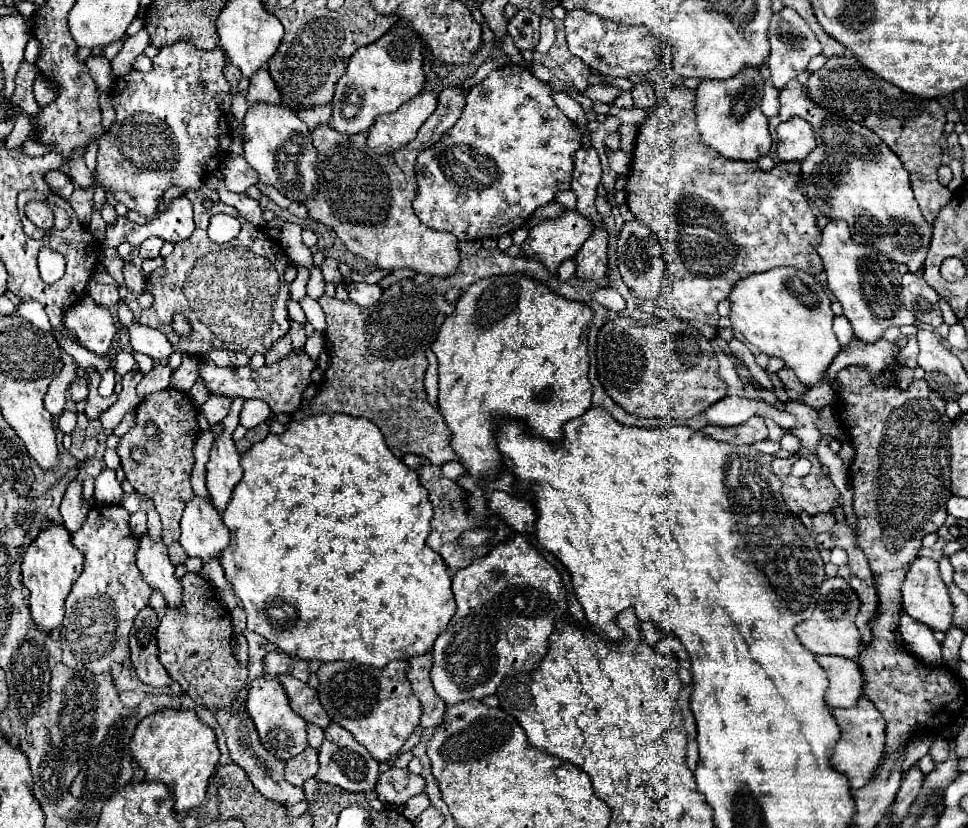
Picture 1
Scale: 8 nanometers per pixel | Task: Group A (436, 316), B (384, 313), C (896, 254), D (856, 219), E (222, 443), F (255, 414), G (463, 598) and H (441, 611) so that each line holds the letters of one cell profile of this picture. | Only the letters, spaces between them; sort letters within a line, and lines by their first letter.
A B
C D
E
F
G
H

